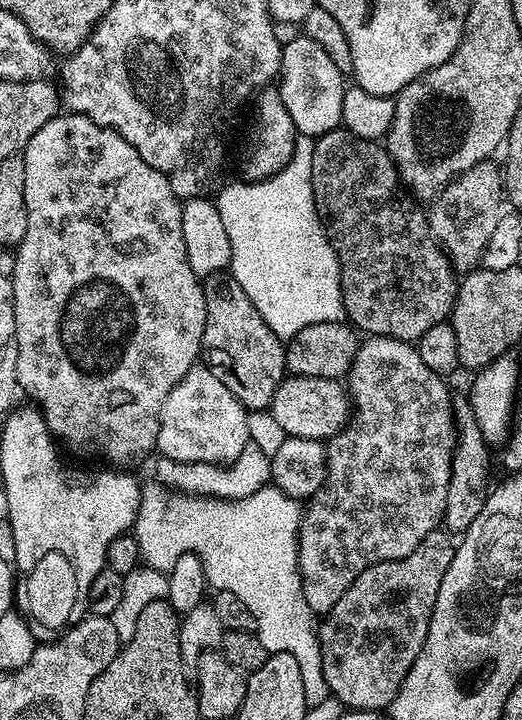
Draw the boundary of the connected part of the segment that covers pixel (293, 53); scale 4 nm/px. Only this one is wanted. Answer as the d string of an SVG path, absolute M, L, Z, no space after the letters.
M300 34L294 42L282 48L280 54L280 75L278 91L290 118L294 118L297 133L302 136L317 137L341 127L342 98L346 87L345 73L330 62L326 50L318 46L310 37Z

